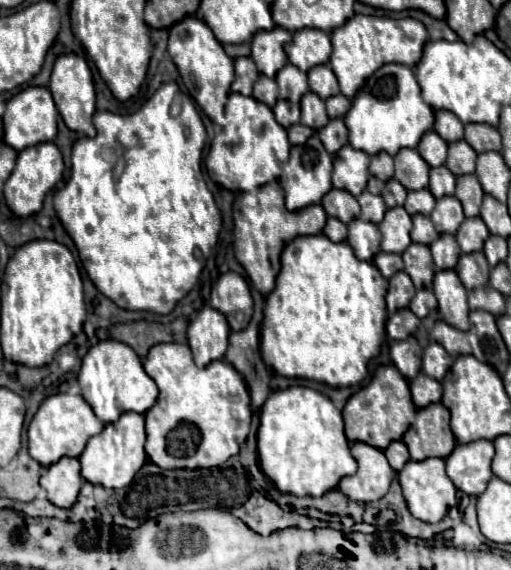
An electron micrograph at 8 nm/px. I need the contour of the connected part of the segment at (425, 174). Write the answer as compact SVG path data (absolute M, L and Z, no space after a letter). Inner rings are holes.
M401 149L395 155L395 179L405 189L425 189L429 183L429 165L417 153L417 149Z

